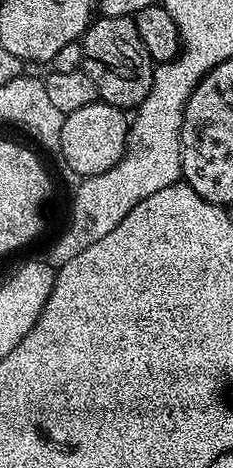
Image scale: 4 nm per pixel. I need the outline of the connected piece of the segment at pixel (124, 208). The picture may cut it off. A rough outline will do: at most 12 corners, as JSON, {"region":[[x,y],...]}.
{"region":[[138,127],[85,176],[46,261],[59,269],[182,179],[176,127]]}

